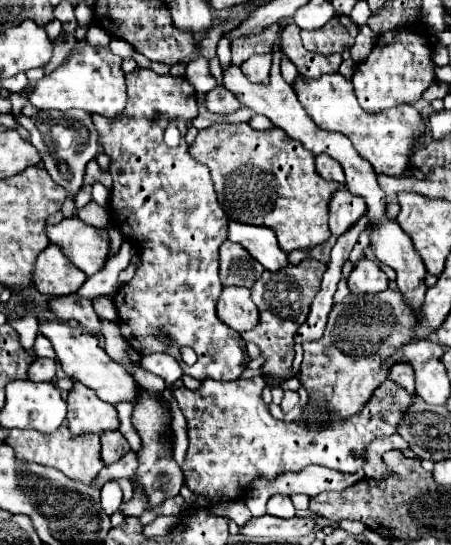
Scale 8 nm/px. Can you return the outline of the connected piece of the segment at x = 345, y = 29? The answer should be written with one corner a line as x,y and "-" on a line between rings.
335,17
317,31
301,31
301,39
307,51
319,55
333,55
347,51
357,37
357,25
351,17

